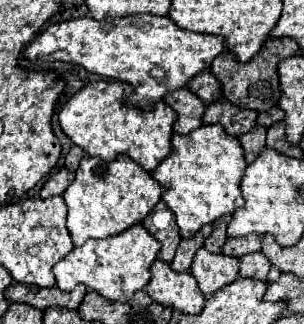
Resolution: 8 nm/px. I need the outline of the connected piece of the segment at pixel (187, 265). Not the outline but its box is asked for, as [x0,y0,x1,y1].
[171,225,213,273]

